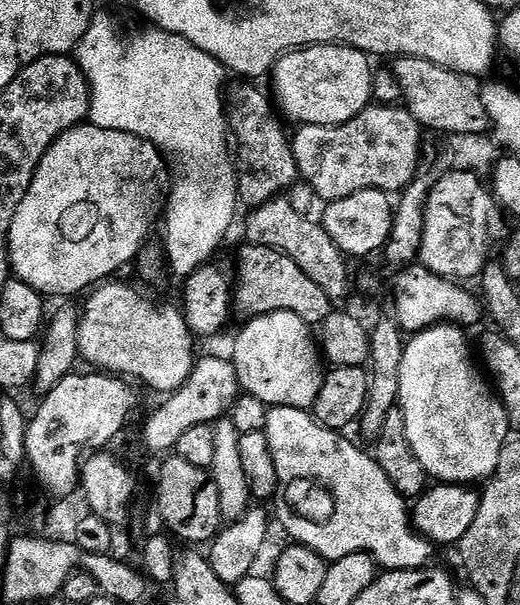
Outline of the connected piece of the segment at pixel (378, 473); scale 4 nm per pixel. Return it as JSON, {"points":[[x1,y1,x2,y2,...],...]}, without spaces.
{"points":[[289,406,268,407,267,409,267,441,269,442,269,450,273,454,273,466,277,466,277,482,279,488,275,491,273,507,275,507,275,516,279,519,279,524,292,537,290,538,296,544,304,544,309,550,313,550,316,554,323,557,324,560,330,562,340,560,349,554,357,554,358,552,368,552,374,559,380,569,388,572,401,572,412,568,426,568,432,563,431,551,433,545,431,541,420,536,415,530,414,524,411,522,411,514,409,504,405,497,393,486,393,482,389,482,389,477,385,475,385,470,381,470,381,466,375,460,374,455,370,451,367,452,363,448,358,448,351,440,346,440,342,431,327,428,324,424,319,423,314,415,305,408,290,408]]}

